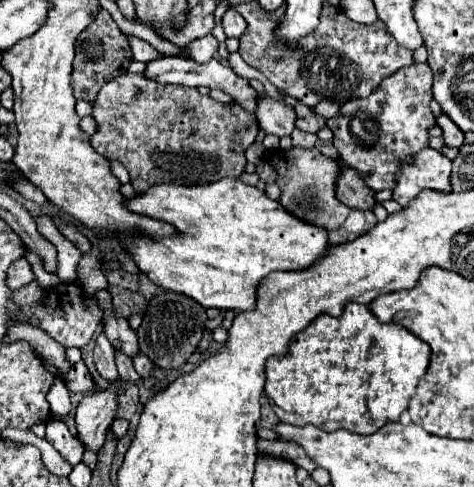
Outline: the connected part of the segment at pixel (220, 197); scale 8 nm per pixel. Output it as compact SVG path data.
M221 179L209 185L165 185L151 187L151 191L137 195L127 201L127 207L135 213L143 213L161 221L167 221L179 229L179 235L173 239L151 239L139 233L129 233L123 241L125 249L131 253L133 261L139 265L149 279L163 289L183 293L193 297L199 305L217 307L221 311L249 311L257 307L257 289L261 281L273 271L303 271L313 263L323 259L329 253L329 233L325 227L315 227L313 223L301 221L289 211L283 209L281 203L269 199L257 187L245 185L241 179Z

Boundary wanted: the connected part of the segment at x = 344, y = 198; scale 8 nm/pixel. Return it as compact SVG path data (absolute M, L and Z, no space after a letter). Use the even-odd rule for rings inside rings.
M339 161L339 163L341 163L341 177L337 181L339 201L353 209L373 211L373 207L377 205L375 193L363 183L363 179L353 169L345 167L343 161Z

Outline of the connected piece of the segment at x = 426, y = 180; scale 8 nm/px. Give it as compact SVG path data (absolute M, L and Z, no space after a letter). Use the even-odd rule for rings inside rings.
M431 147L419 151L411 165L403 167L393 199L401 207L407 207L423 189L451 189L451 159Z

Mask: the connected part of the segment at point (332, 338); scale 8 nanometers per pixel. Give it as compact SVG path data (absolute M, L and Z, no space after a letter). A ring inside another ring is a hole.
M347 303L341 317L319 315L303 333L295 335L289 353L267 361L265 393L275 403L275 413L289 425L315 425L323 431L347 429L359 435L371 435L389 421L397 421L409 407L415 387L429 367L429 345L409 329L395 323L381 323L367 305Z

